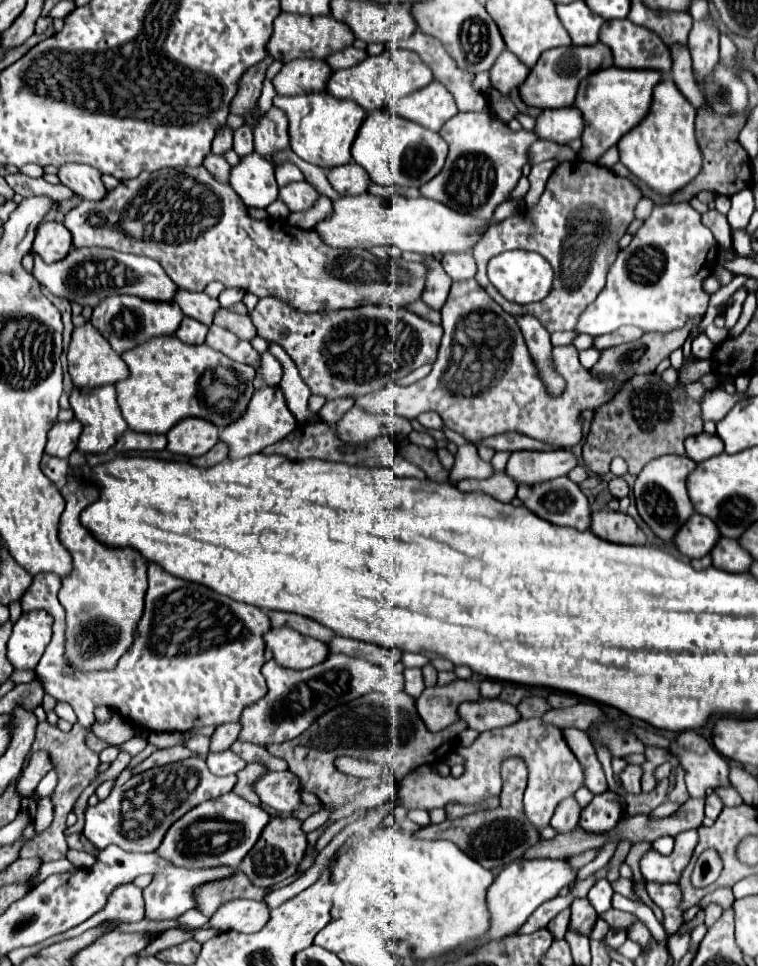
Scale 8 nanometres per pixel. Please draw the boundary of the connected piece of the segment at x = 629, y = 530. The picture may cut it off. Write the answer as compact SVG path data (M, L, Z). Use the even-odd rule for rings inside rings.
M598 510L592 512L592 526L590 530L608 542L618 544L646 544L644 532L638 528L638 524L622 512L606 512Z

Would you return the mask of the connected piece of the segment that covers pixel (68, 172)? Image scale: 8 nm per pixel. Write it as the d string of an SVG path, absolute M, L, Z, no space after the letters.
M62 164L58 168L58 178L72 192L80 194L84 200L100 200L106 194L106 188L100 180L100 172L88 164Z

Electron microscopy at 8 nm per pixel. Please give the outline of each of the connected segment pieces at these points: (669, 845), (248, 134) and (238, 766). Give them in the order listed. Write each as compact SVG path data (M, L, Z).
M664 836L664 838L658 838L652 842L652 848L658 850L660 854L670 854L674 850L674 838L670 836Z
M242 124L242 128L238 128L234 132L234 152L238 156L246 156L252 150L254 150L254 144L252 144L252 126L250 124Z
M232 750L208 752L206 762L208 762L208 768L210 768L216 776L236 774L236 772L240 772L240 770L246 766L246 762L240 758L240 754L232 752Z

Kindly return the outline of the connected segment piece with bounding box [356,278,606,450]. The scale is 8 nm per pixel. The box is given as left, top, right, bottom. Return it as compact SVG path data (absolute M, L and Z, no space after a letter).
M474 278L452 282L450 296L442 308L442 328L444 328L444 338L438 350L438 360L434 362L434 368L426 378L410 386L388 384L378 392L356 398L356 406L370 414L400 414L408 420L414 420L420 412L434 410L440 414L440 418L450 430L462 434L468 442L474 444L492 434L520 432L548 444L554 450L560 448L568 450L580 444L582 440L582 422L580 422L582 408L598 408L606 404L604 384L596 384L588 376L588 370L582 368L582 364L578 362L578 352L572 344L556 346L556 372L566 380L566 392L560 396L552 396L540 378L538 366L524 344L522 332L514 316L506 314Z

